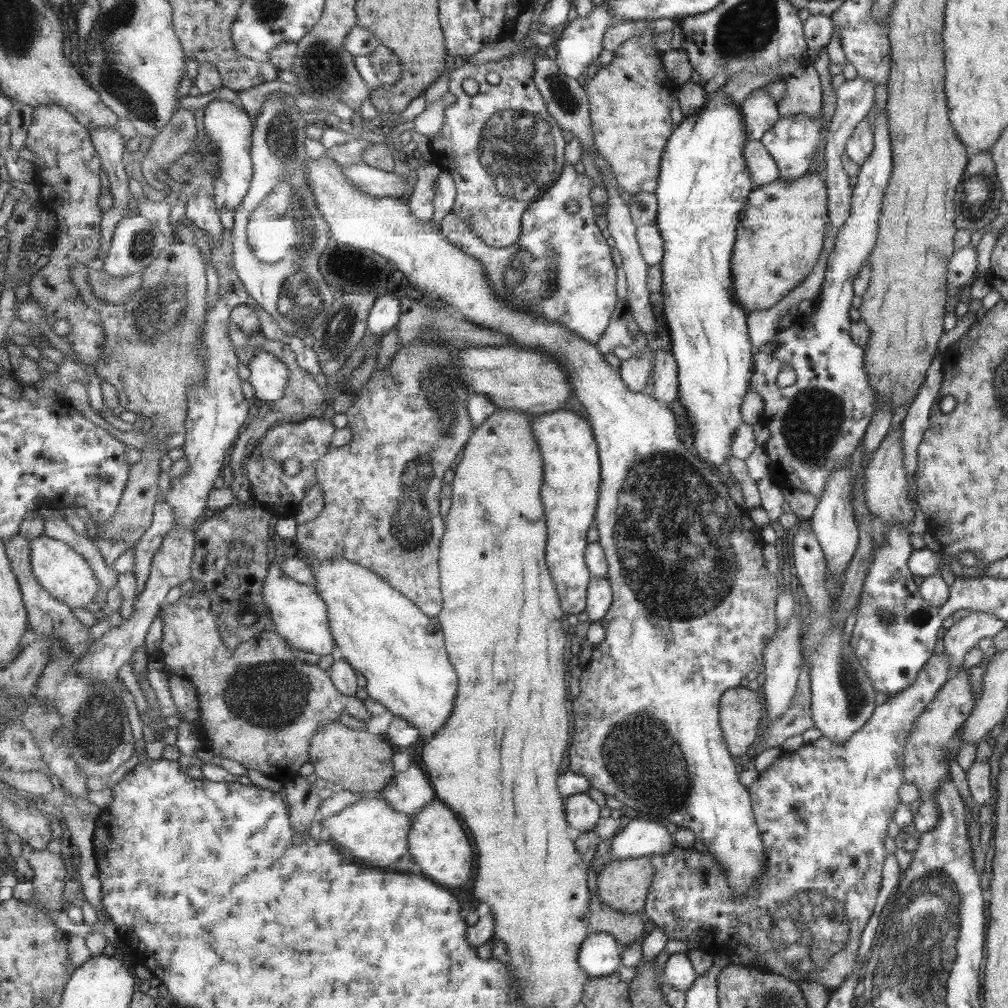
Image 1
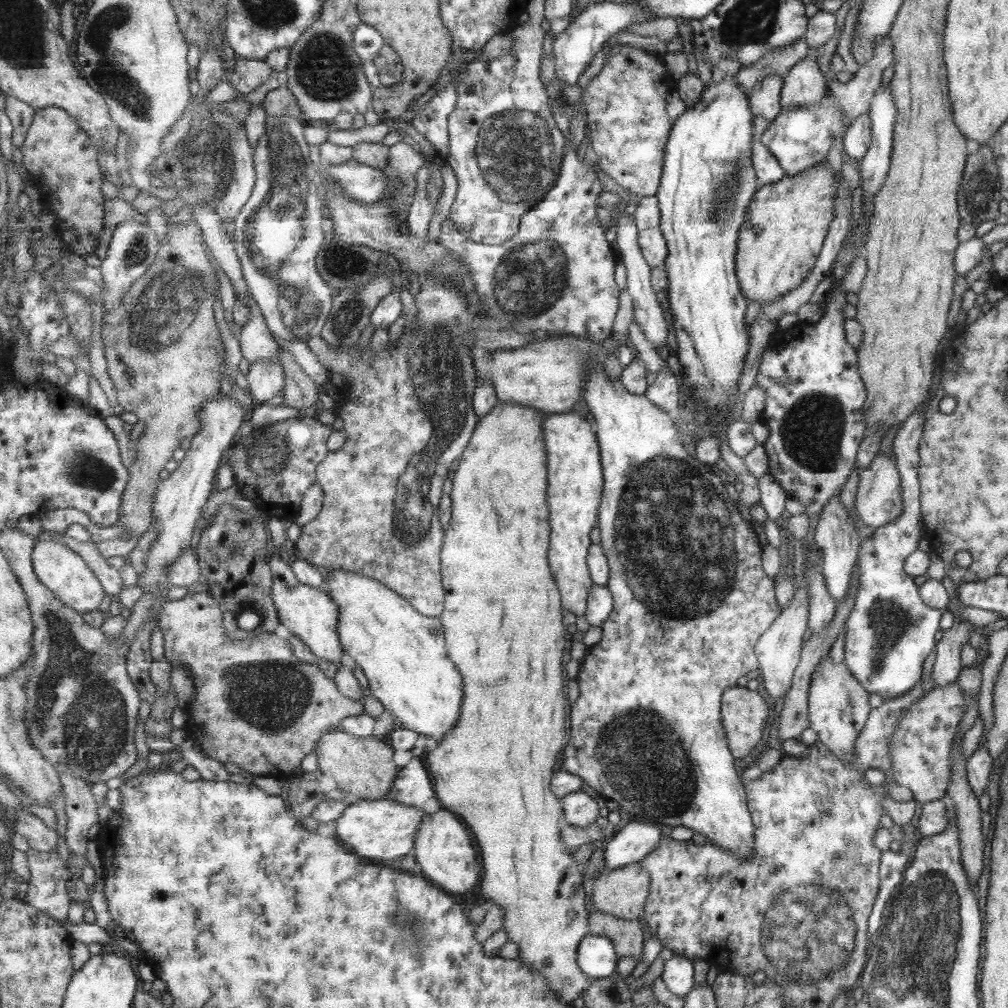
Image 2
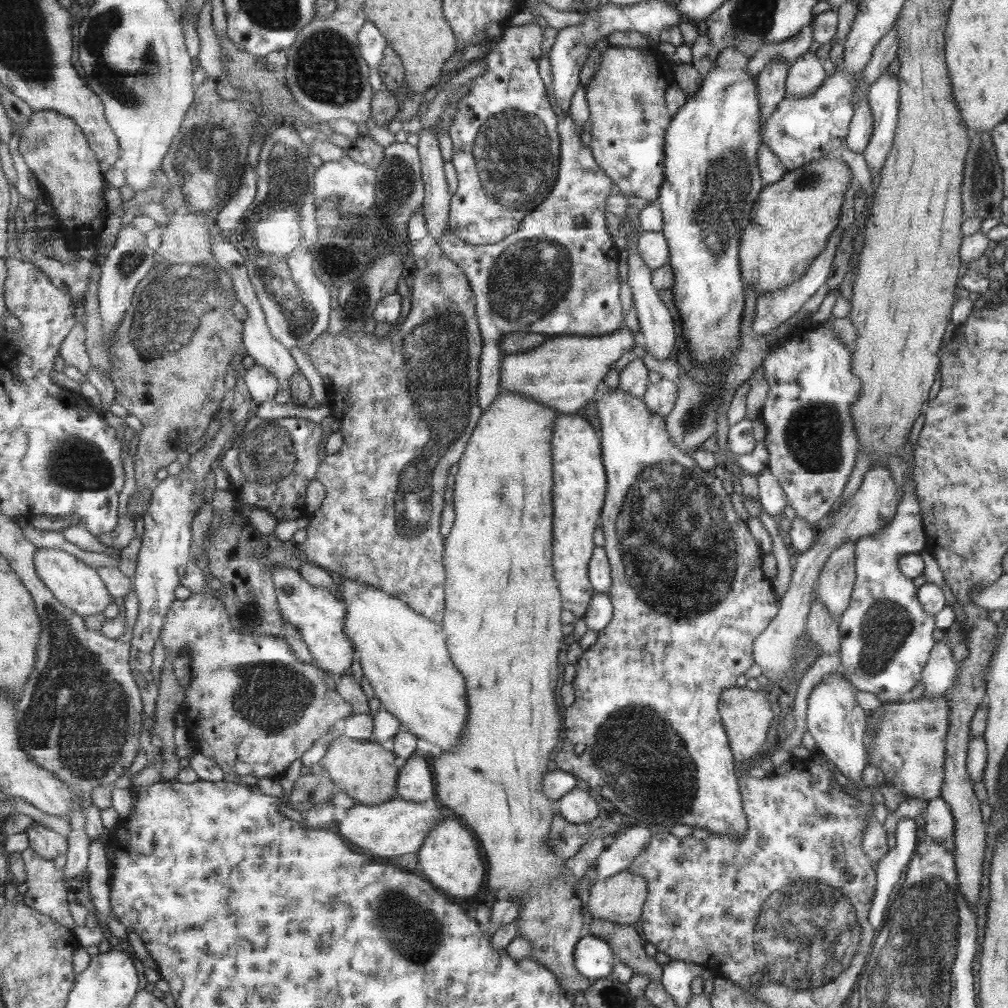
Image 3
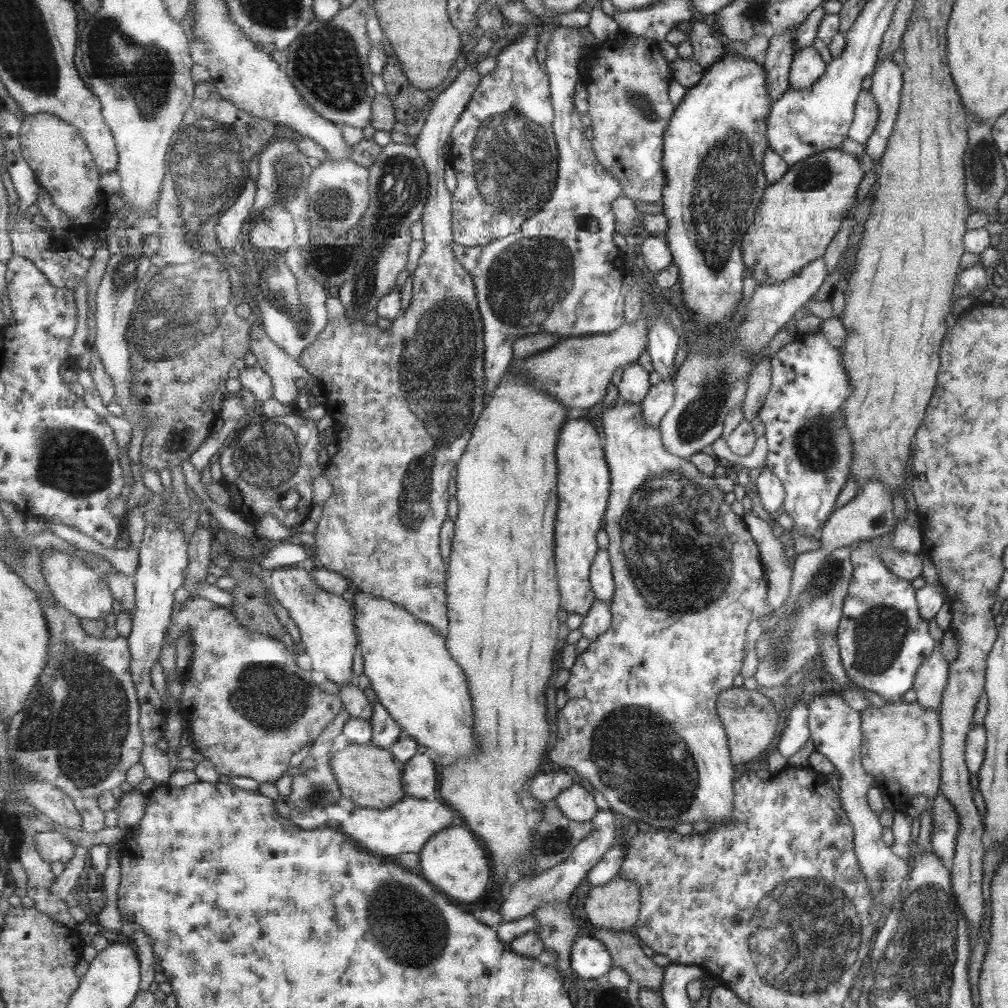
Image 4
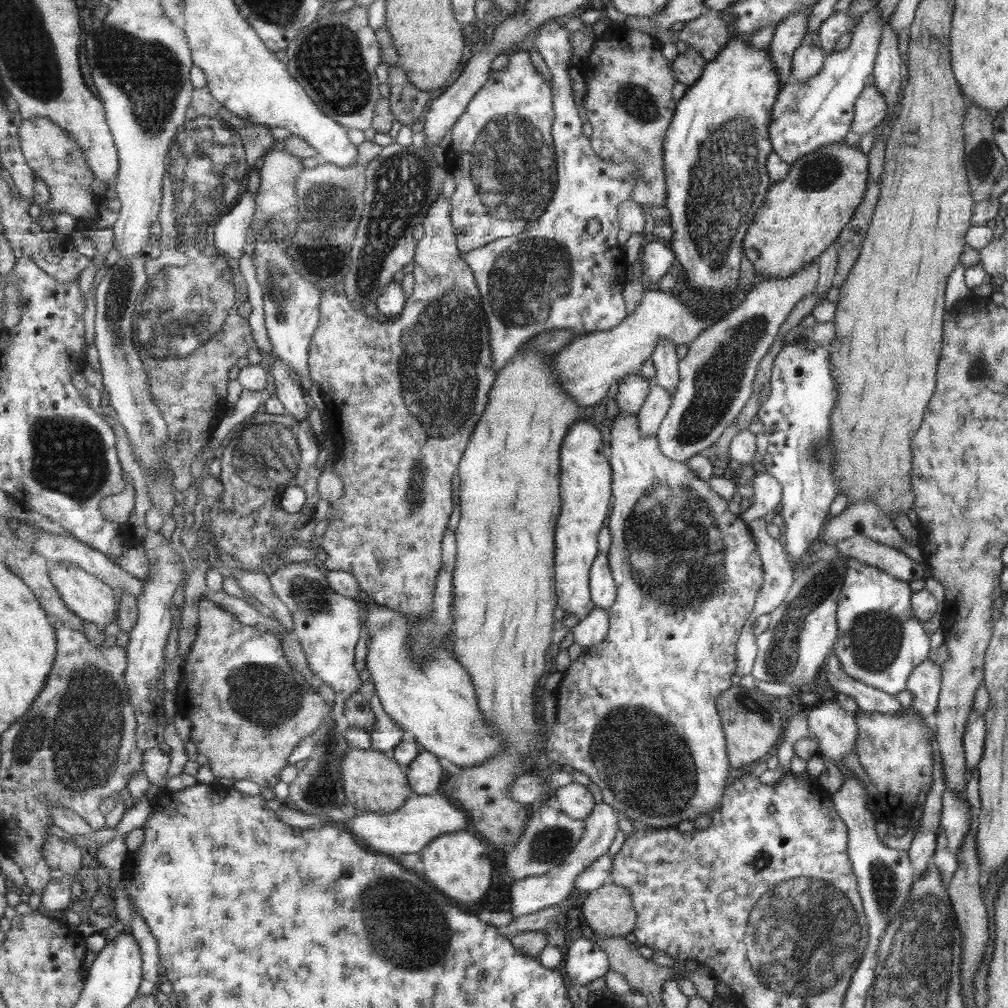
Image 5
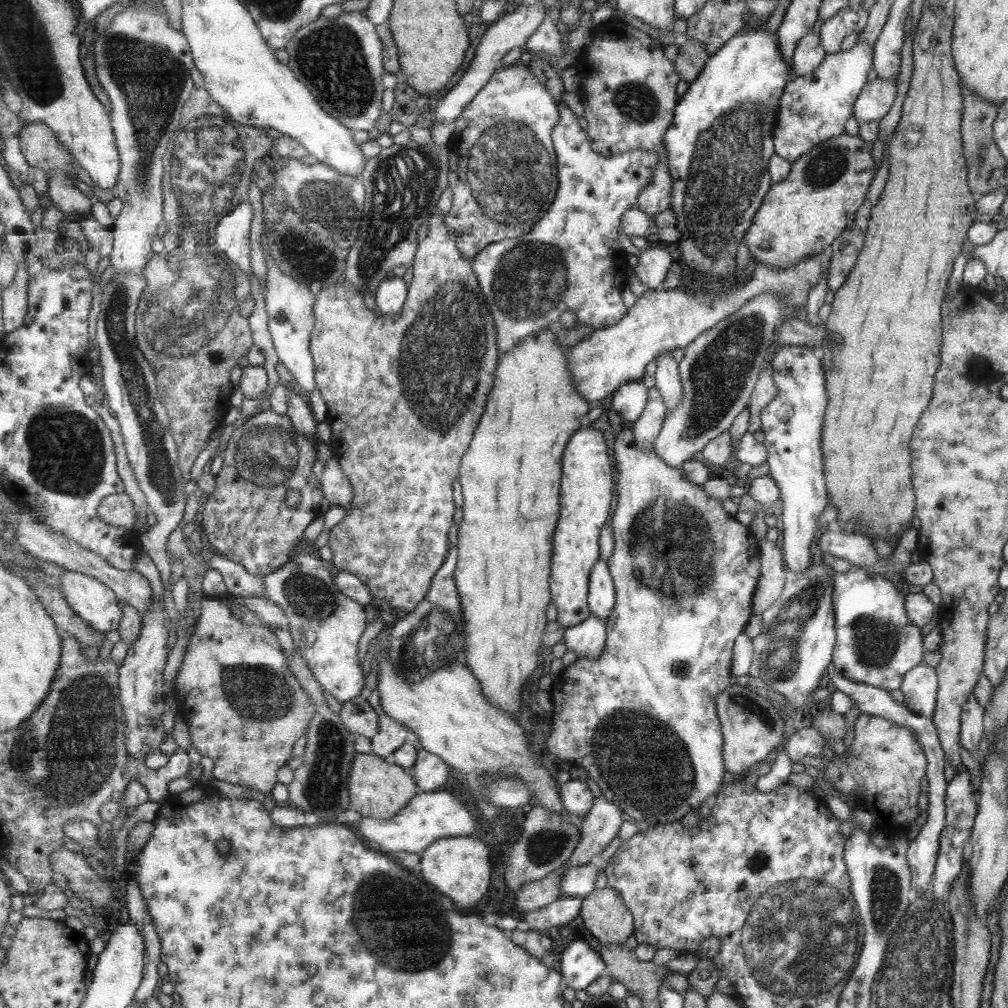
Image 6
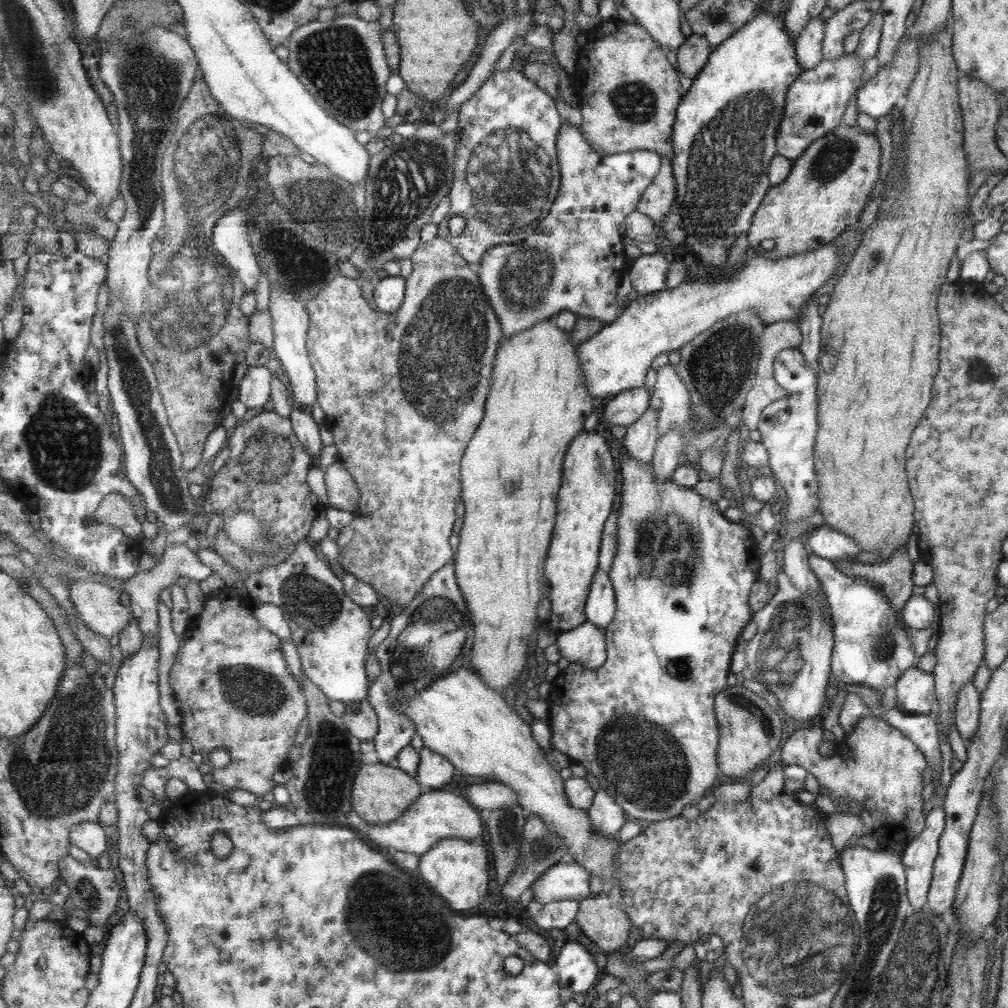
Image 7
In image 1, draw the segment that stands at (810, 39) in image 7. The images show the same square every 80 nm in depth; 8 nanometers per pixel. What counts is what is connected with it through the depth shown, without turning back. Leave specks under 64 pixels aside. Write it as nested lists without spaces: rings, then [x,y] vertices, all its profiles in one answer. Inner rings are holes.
[[[811,59],[807,60],[805,66],[796,68],[792,76],[786,78],[785,84],[785,95],[776,103],[780,118],[795,116],[796,114],[804,114],[807,118],[818,118],[820,116],[820,78],[818,77],[818,72],[814,69]]]

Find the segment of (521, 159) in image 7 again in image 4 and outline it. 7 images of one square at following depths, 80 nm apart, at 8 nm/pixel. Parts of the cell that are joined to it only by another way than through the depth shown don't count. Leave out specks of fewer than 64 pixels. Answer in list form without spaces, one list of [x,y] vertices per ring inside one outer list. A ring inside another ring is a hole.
[[[525,29],[508,45],[505,45],[496,56],[496,69],[486,74],[480,85],[474,90],[471,100],[467,103],[466,109],[460,114],[459,122],[452,130],[452,148],[450,149],[447,160],[456,170],[458,176],[458,190],[453,194],[453,231],[454,240],[463,246],[483,246],[500,238],[509,237],[512,233],[522,230],[525,222],[531,220],[541,212],[557,187],[558,170],[560,169],[560,147],[554,131],[554,120],[556,110],[551,102],[551,90],[549,90],[549,76],[542,68],[540,59],[537,58],[537,47],[540,41],[540,34],[535,29]]]

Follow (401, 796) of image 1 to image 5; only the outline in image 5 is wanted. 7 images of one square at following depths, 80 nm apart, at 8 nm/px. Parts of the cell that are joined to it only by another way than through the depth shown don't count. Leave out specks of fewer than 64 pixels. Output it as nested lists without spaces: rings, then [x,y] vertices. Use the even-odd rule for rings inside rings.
[[[424,750],[406,768],[408,783],[417,795],[437,796],[443,784],[443,766],[439,757],[432,752]]]

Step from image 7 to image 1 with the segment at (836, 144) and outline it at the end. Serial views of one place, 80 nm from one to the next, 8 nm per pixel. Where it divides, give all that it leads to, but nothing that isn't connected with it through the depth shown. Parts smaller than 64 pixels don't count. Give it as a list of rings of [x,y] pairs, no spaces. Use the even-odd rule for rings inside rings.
[[[806,173],[792,182],[777,180],[752,190],[741,208],[731,262],[734,298],[744,306],[744,312],[775,305],[812,272],[820,258],[827,226],[823,173]]]

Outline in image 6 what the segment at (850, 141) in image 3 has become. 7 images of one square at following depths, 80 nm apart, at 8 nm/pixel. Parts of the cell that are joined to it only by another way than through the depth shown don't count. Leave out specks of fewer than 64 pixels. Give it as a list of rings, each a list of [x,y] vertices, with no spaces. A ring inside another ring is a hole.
[[[876,78],[864,85],[852,109],[858,126],[879,121],[887,114],[895,98],[895,81],[896,78]]]

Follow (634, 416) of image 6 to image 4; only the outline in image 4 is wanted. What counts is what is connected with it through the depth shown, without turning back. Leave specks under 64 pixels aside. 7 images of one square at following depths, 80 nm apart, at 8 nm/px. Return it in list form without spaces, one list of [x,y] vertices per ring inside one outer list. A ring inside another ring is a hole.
[[[637,361],[625,366],[622,379],[617,386],[619,398],[628,403],[642,403],[652,387],[649,382],[649,373]]]

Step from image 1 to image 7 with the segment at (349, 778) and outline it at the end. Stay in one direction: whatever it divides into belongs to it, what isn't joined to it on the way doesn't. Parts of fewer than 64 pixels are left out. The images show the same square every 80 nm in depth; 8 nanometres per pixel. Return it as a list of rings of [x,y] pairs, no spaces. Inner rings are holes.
[[[366,759],[359,767],[354,782],[353,807],[357,815],[368,824],[386,825],[401,818],[422,794],[423,788],[416,776],[407,774],[397,765],[381,761],[371,763],[371,760]]]

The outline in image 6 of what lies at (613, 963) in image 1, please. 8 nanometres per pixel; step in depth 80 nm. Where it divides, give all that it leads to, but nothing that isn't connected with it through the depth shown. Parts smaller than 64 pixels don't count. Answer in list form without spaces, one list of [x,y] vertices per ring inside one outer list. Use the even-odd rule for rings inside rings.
[[[582,939],[558,951],[557,957],[563,975],[563,988],[585,990],[600,976],[609,974],[601,952],[595,952],[593,946]]]

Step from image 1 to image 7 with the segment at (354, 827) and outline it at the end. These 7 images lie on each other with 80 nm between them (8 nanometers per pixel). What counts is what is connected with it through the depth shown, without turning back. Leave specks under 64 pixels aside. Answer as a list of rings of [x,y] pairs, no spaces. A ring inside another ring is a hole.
[[[437,789],[423,793],[396,821],[386,825],[371,823],[369,825],[367,839],[372,844],[392,851],[403,851],[411,854],[420,854],[423,856],[433,848],[437,841],[448,838],[465,839],[468,841],[477,838],[483,834],[483,820],[479,812],[475,810],[472,804],[467,802],[467,798],[457,796],[453,792],[439,791]]]

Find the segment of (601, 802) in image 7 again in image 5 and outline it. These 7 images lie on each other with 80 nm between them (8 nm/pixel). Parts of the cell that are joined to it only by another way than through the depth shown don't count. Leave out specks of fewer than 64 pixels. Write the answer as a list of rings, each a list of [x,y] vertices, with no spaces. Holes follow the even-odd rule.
[[[603,802],[596,804],[595,810],[586,822],[586,831],[580,843],[563,861],[559,861],[547,874],[529,877],[513,882],[510,892],[510,912],[514,919],[533,914],[551,906],[561,904],[576,889],[576,878],[579,878],[596,860],[607,855],[613,846],[619,831],[620,813],[613,806]]]

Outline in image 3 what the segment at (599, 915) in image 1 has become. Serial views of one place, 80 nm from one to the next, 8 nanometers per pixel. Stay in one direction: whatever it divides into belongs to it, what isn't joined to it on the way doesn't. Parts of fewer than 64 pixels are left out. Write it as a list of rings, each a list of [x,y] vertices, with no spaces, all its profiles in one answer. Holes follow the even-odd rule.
[[[595,917],[589,925],[588,934],[610,942],[618,962],[634,968],[635,974],[646,976],[651,983],[662,980],[664,965],[647,955],[647,940],[639,928]]]

